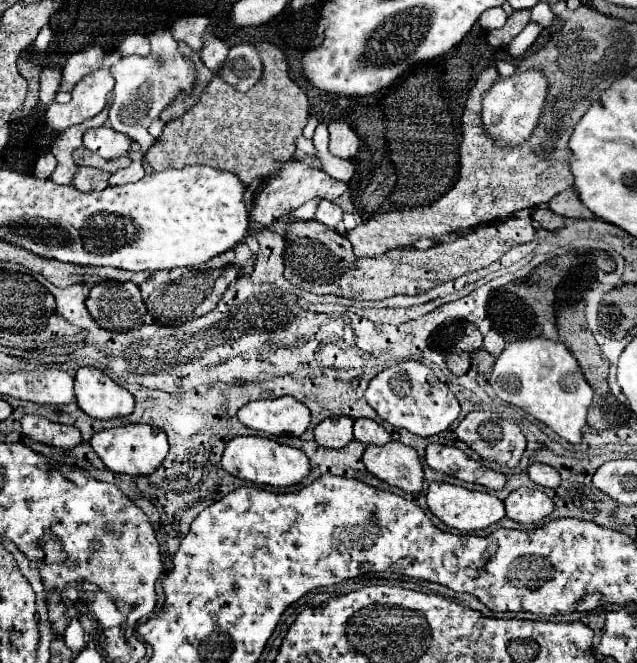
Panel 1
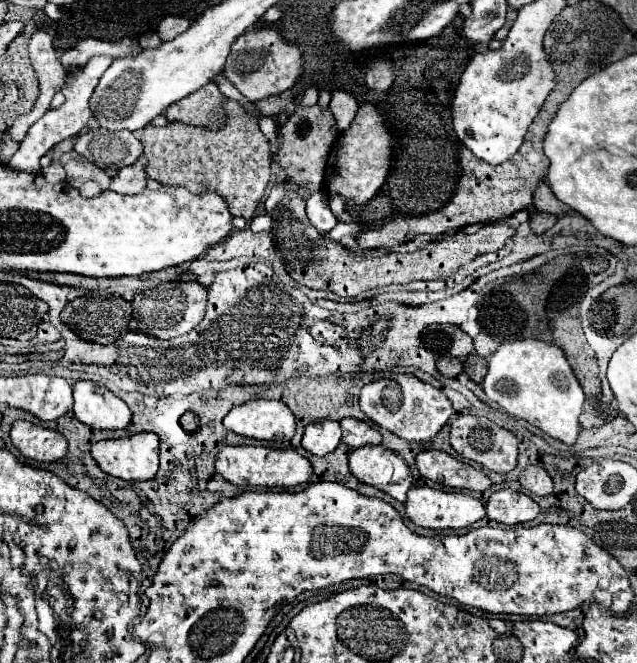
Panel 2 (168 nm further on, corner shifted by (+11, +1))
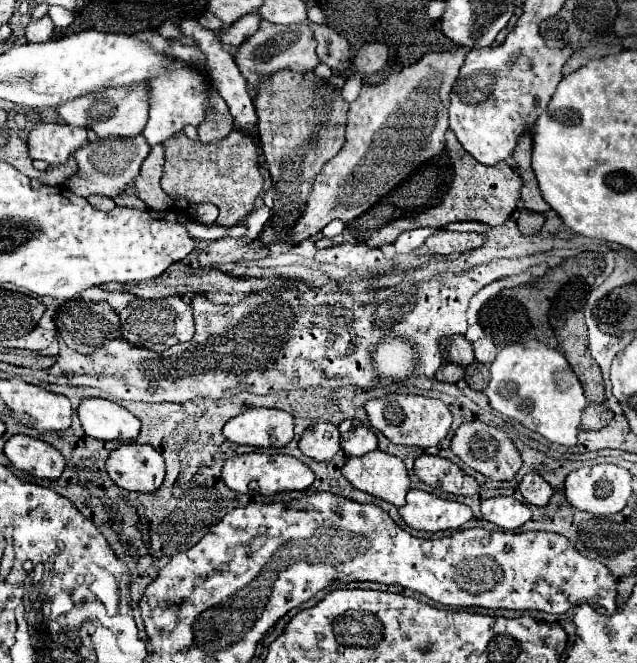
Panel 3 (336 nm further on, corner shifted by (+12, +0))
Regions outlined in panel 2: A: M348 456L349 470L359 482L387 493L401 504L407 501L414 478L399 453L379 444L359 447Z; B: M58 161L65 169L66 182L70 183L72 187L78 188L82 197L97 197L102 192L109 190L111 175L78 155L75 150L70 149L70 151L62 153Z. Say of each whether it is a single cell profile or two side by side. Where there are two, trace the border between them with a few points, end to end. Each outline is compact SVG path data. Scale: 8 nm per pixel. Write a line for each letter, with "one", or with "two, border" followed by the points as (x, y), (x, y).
A: one
B: two, border (78, 188), (87, 180), (93, 180), (103, 191)

